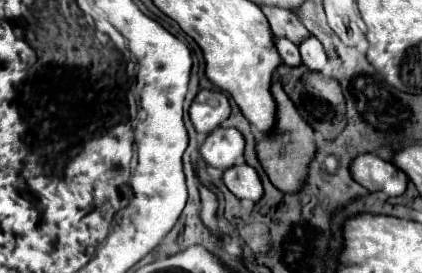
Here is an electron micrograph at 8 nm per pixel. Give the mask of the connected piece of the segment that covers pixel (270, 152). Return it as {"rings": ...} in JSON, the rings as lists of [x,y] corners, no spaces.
{"rings":[[[279,77],[273,81],[273,97],[277,103],[277,125],[273,135],[267,141],[257,143],[257,157],[269,177],[269,181],[283,193],[299,193],[303,189],[303,183],[307,179],[307,167],[315,157],[317,151],[317,141],[315,141],[315,131],[303,121],[291,99],[285,95]]]}

